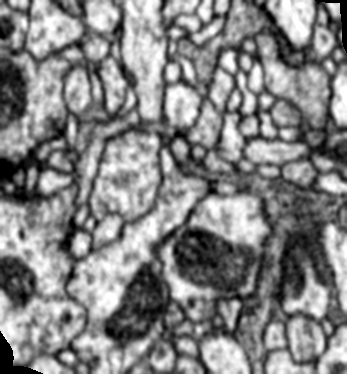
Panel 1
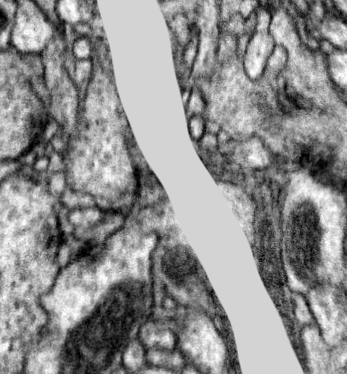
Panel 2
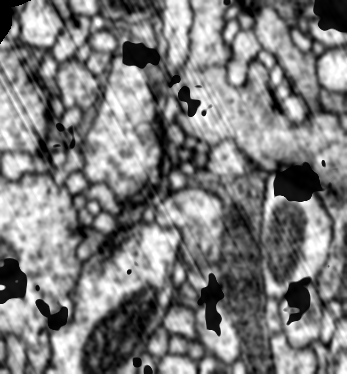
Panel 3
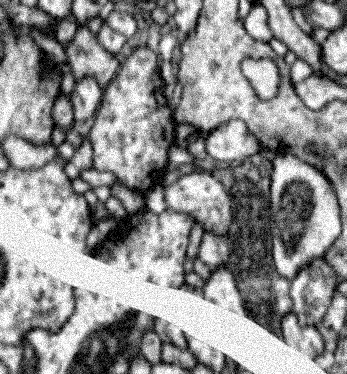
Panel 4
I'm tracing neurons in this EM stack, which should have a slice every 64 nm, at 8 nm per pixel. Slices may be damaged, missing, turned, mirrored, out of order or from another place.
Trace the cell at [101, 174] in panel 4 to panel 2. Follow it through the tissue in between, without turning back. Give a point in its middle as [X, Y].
[59, 183]

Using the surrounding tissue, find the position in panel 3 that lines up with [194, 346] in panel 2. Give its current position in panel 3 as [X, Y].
[210, 340]

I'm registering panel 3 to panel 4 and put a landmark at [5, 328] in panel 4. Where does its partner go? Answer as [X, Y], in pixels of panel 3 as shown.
[15, 314]

